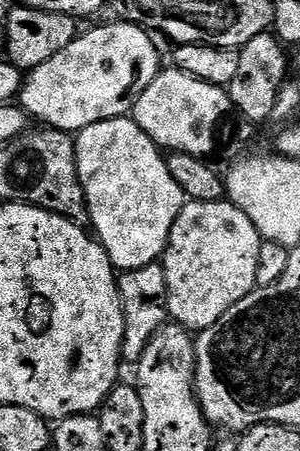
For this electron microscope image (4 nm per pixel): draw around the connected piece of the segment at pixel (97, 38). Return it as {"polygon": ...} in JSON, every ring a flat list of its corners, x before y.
{"polygon":[[122,19,112,22,112,25,99,25,89,30,84,37,83,34,76,36,65,51,57,51,53,59,26,74,17,101,28,118,35,120,36,117,39,123,53,129,78,131,102,120,126,117,134,110,141,91,145,91,145,87,149,87,149,83,153,83,161,71,159,49,155,46,156,38,142,25,132,25]]}

